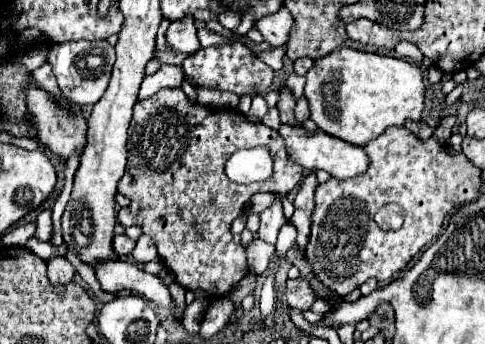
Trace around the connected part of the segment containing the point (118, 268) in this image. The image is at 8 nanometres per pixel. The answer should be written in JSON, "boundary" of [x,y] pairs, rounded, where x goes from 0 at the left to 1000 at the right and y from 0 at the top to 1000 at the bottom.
{"boundary":[[[231,753],[206,759],[194,770],[194,794],[198,794],[206,834],[223,852],[268,840],[326,892],[351,898],[355,887],[346,834],[338,834],[334,811],[326,799],[297,794],[293,782],[285,782],[280,770],[264,759],[231,759]]]}

